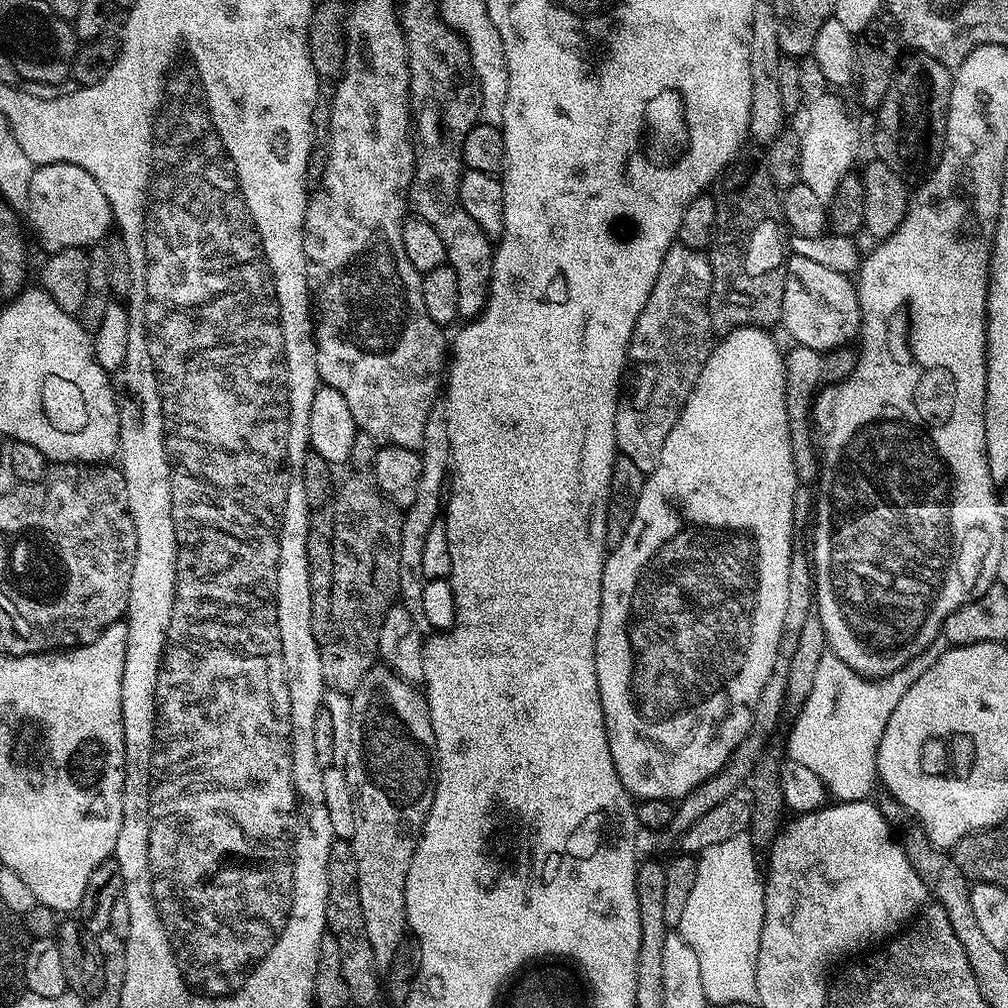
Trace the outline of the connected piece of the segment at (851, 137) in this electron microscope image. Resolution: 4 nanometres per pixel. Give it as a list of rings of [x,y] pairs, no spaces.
[[[820,96],[810,104],[807,105],[808,121],[802,127],[800,137],[800,180],[810,186],[818,198],[827,202],[832,199],[834,190],[838,190],[838,182],[842,182],[842,178],[853,171],[852,163],[860,152],[860,128],[844,113],[844,104],[836,96]]]

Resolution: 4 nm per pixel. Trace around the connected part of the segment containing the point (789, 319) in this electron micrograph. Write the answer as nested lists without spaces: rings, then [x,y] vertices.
[[[789,255],[784,265],[780,324],[796,344],[810,346],[810,350],[821,354],[851,345],[860,334],[860,303],[855,283],[845,273],[829,270],[811,258]]]

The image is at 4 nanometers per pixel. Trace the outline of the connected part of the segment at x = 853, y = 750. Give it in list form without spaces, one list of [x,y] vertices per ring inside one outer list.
[[[941,632],[932,641],[926,651],[920,652],[910,660],[904,668],[900,668],[894,675],[881,678],[862,677],[856,671],[846,666],[844,662],[831,652],[825,652],[818,664],[817,673],[814,674],[813,689],[810,696],[795,715],[794,728],[788,736],[788,754],[796,763],[809,767],[818,777],[823,779],[823,784],[828,787],[829,793],[841,803],[846,801],[862,801],[871,797],[873,786],[877,785],[876,775],[877,750],[881,742],[882,731],[886,722],[890,720],[898,703],[902,702],[910,686],[934,666],[934,662],[948,649],[951,644]]]

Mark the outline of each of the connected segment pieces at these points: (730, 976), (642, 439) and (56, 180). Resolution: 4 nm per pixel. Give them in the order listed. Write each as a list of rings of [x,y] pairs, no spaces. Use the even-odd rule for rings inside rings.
[[[751,835],[726,838],[726,842],[714,842],[714,846],[704,848],[696,865],[698,878],[694,890],[686,902],[686,910],[678,925],[679,935],[698,954],[698,970],[702,970],[702,990],[706,990],[709,1005],[716,1006],[720,996],[735,998],[737,1001],[756,1000],[756,967],[758,966],[758,946],[762,938],[764,922],[764,881],[762,860],[756,857],[758,851]]]
[[[673,244],[666,258],[662,258],[654,290],[650,290],[650,298],[646,298],[646,306],[638,314],[628,347],[630,375],[616,406],[619,455],[630,458],[646,474],[658,466],[662,446],[666,446],[666,438],[674,430],[682,406],[690,398],[690,390],[694,390],[694,382],[698,382],[698,374],[702,374],[702,366],[706,366],[706,358],[712,353],[714,333],[708,313],[711,293],[712,267],[707,255],[698,248]]]
[[[42,164],[33,167],[32,177],[28,183],[26,203],[28,203],[28,220],[32,223],[32,228],[36,231],[41,246],[45,248],[45,253],[48,254],[71,248],[91,249],[91,244],[98,242],[100,244],[114,228],[112,207],[106,194],[102,194],[102,186],[98,186],[98,182],[94,182],[92,175],[82,170],[82,166]]]

